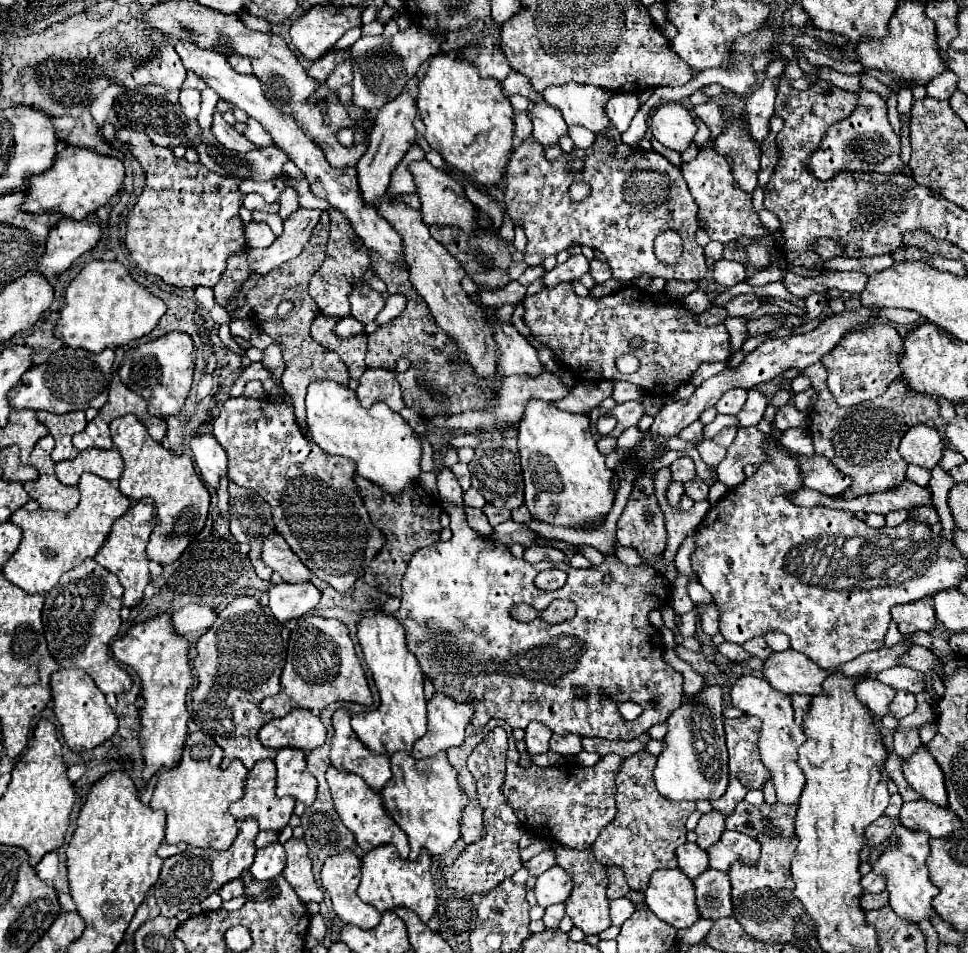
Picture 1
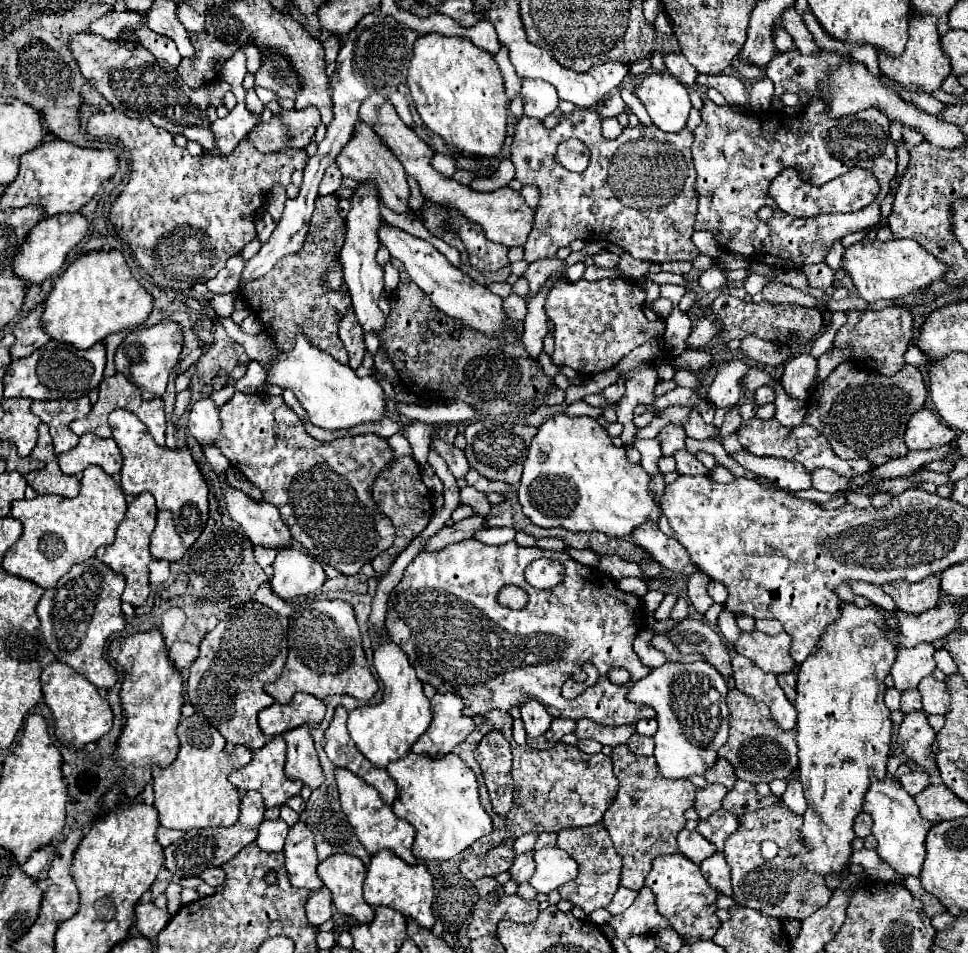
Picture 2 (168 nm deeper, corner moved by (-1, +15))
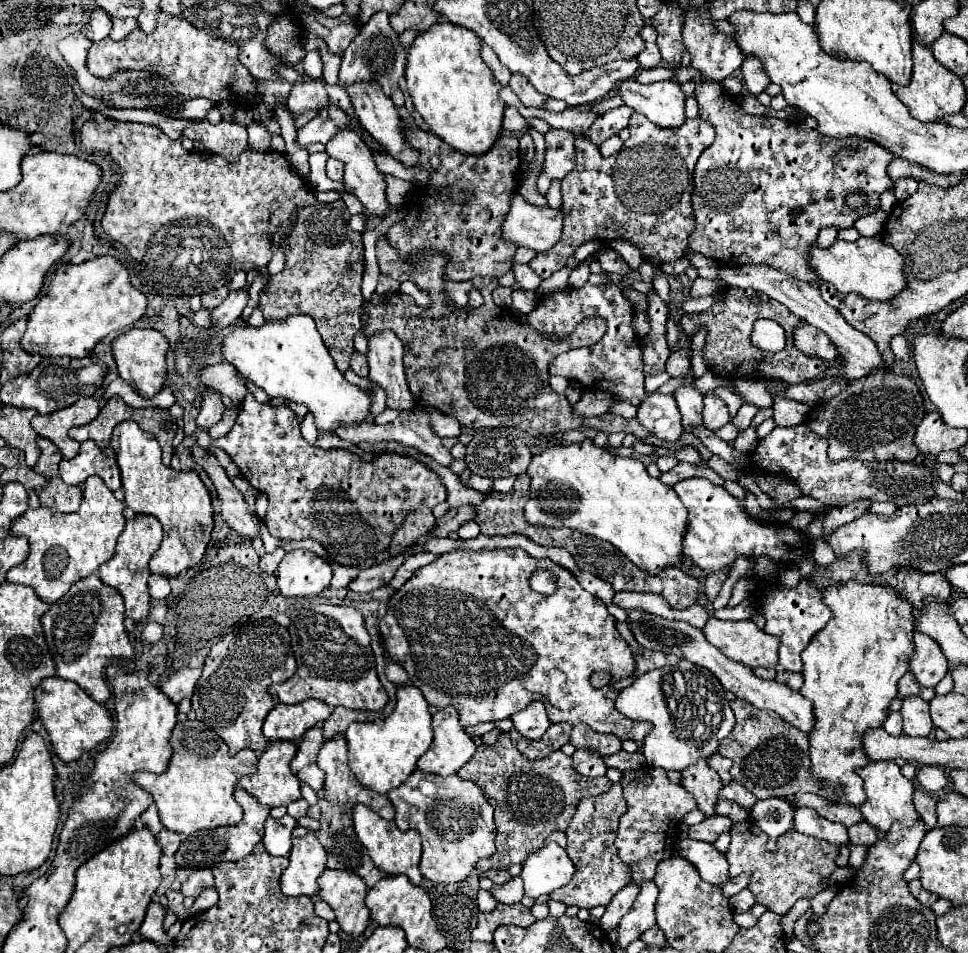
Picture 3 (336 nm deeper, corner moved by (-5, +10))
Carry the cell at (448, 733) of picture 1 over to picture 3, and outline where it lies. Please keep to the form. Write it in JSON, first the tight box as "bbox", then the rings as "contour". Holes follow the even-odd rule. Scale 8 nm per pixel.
{"bbox":[418,707,476,775],"contour":[[[446,707],[432,717],[434,741],[430,749],[418,759],[418,769],[434,775],[454,775],[462,765],[466,765],[474,753],[476,743],[464,733],[464,727],[458,721],[458,711]]]}

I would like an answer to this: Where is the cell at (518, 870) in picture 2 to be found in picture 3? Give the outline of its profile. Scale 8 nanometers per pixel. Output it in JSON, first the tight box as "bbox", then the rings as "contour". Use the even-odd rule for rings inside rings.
{"bbox":[490,877,524,905],"contour":[[[514,877],[510,883],[506,885],[494,885],[490,889],[492,897],[498,901],[498,903],[504,903],[504,905],[514,905],[518,903],[522,897],[524,897],[524,885],[522,885],[522,879],[520,877]]]}

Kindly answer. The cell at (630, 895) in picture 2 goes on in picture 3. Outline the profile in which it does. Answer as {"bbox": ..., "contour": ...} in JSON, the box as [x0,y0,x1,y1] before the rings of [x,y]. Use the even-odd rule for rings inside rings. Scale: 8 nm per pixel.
{"bbox":[600,883,638,931],"contour":[[[628,883],[624,889],[620,889],[616,893],[616,897],[608,903],[606,913],[600,919],[602,921],[602,929],[604,931],[616,929],[618,923],[620,923],[620,919],[630,911],[630,907],[636,901],[636,897],[638,897],[638,885],[636,883]]]}

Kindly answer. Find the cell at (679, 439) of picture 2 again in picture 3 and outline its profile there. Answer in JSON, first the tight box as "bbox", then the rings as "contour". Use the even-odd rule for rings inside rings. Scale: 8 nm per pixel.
{"bbox":[636,391,682,441],"contour":[[[658,391],[650,393],[640,403],[636,419],[658,439],[678,441],[682,435],[682,417],[678,413],[674,395],[662,395]]]}

